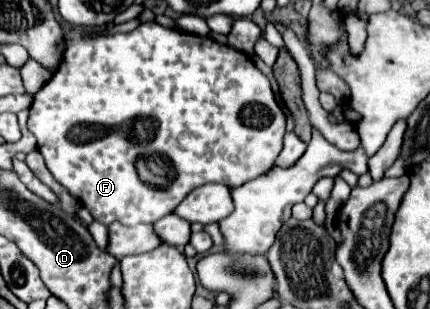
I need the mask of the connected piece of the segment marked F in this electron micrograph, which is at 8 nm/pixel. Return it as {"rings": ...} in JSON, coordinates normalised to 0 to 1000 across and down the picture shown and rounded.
{"rings":[[[330,71],[321,91],[293,110],[251,110],[247,97],[228,91],[163,97],[153,110],[153,162],[144,175],[140,214],[130,220],[126,246],[88,291],[88,304],[79,304],[79,330],[70,343],[65,375],[65,421],[84,440],[88,485],[102,505],[121,570],[214,686],[219,712],[247,731],[265,712],[293,731],[316,731],[330,718],[353,725],[405,686],[405,673],[460,602],[474,602],[484,589],[516,589],[535,608],[549,608],[623,557],[651,498],[656,447],[665,427],[665,375],[637,317],[628,259],[591,214],[591,201],[567,168],[526,142],[507,142],[484,117],[456,117],[409,91],[381,91],[367,71]]]}

